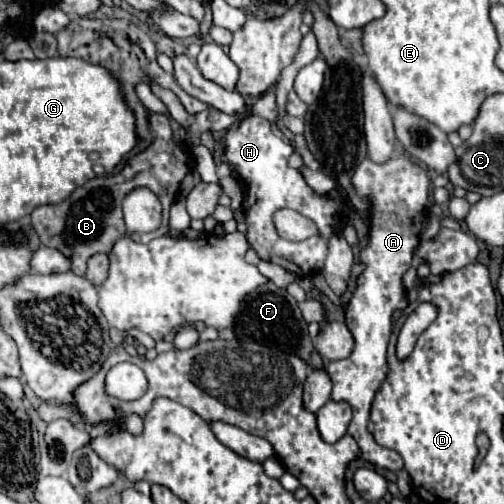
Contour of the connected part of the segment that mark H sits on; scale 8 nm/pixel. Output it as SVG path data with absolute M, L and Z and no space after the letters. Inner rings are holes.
M254 115L238 125L232 125L224 135L224 149L222 149L222 163L234 167L238 179L244 187L244 213L246 213L246 227L248 227L248 243L258 253L262 261L276 263L282 269L294 273L296 277L312 275L324 269L324 261L328 255L328 241L332 235L340 233L340 211L342 201L330 195L318 195L310 189L304 175L298 169L288 165L288 157L292 155L292 147L288 141L280 139L272 133L270 121ZM280 207L290 207L300 211L302 215L310 217L318 233L304 241L286 241L282 239L272 223L272 213Z

